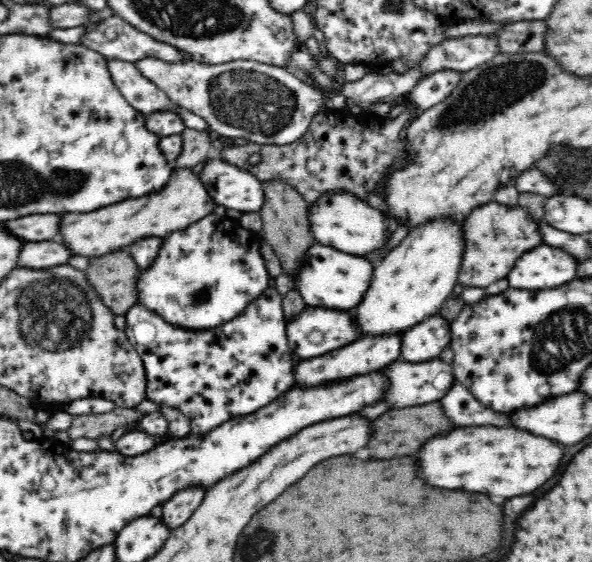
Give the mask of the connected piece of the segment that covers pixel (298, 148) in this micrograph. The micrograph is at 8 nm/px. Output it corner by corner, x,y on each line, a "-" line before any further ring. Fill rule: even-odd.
344,109
325,110
310,122
307,132
292,142
285,144
283,147
275,147
274,144
257,144
249,141
245,145
228,145
221,150
221,163
233,165
241,171
252,173
262,184
265,182
281,181
287,182
293,191
299,193
306,203
313,209
317,202
325,196
333,194
350,194
357,200
368,202
369,194
373,196
382,196
383,182
390,176
389,172
395,173
407,164
407,154
409,146
406,137
403,136
402,130
407,126
407,122
419,116
423,109
406,109
393,120
388,120
379,115
364,112
354,115
352,112
346,113
-
253,154
261,154
263,161
258,166
249,164
249,157

